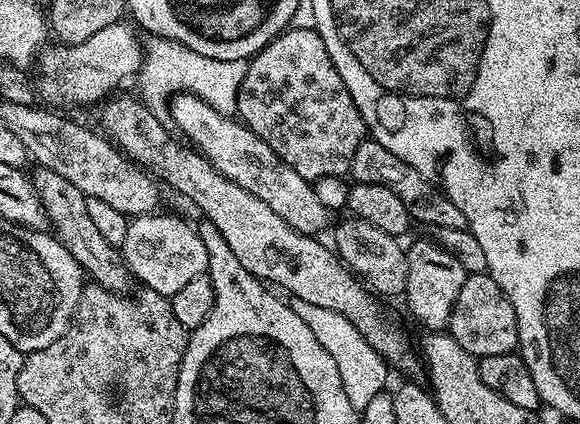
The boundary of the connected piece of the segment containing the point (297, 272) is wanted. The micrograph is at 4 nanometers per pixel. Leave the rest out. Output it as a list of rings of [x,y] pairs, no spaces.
[[[109,98],[100,107],[105,106],[100,111],[101,125],[99,124],[103,134],[137,167],[144,168],[165,188],[168,186],[181,191],[202,211],[203,218],[222,233],[247,272],[263,282],[274,283],[290,291],[293,298],[342,313],[362,337],[374,346],[375,351],[383,356],[386,363],[393,368],[398,367],[408,377],[416,376],[414,374],[419,370],[421,372],[421,360],[407,333],[400,324],[386,317],[371,290],[341,262],[339,254],[333,248],[331,250],[315,236],[298,233],[254,193],[249,193],[242,186],[222,177],[200,151],[185,145],[179,138],[172,139],[171,133],[160,124],[155,113],[143,107],[146,105],[139,98],[114,98]]]

